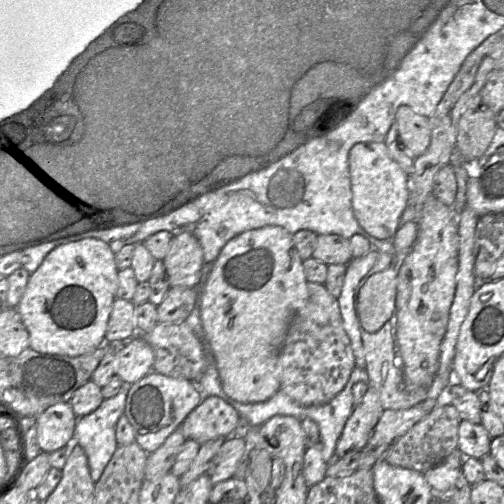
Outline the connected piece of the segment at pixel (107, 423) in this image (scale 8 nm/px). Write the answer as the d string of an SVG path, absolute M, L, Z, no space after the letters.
M124 384L119 393L104 399L92 413L79 417L72 443L80 445L86 453L90 476L96 483L118 447L116 424L124 415L129 384Z

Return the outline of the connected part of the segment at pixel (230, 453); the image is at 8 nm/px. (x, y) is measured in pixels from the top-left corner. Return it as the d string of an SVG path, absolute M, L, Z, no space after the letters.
M235 436L225 439L207 472L213 485L234 477L244 449L244 439Z

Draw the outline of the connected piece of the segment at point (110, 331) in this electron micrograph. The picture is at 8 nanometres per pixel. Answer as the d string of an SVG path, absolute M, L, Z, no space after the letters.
M116 298L108 321L105 343L124 344L136 333L135 304Z

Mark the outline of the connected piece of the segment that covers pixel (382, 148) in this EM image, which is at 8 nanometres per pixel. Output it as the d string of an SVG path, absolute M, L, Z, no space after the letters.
M384 142L356 143L349 151L352 208L359 225L376 239L391 239L409 201L409 176L390 157Z

